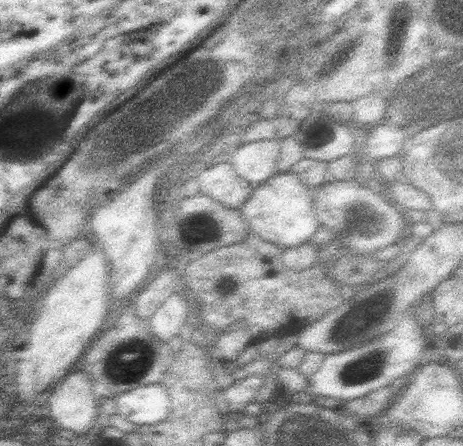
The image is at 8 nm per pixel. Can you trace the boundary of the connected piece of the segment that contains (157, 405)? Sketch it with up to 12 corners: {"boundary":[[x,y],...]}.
{"boundary":[[142,386],[116,398],[118,420],[133,427],[162,422],[168,392]]}

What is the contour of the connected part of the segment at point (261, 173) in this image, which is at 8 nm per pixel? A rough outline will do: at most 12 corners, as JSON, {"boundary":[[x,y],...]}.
{"boundary":[[252,142],[232,164],[254,188],[278,174],[280,142]]}

